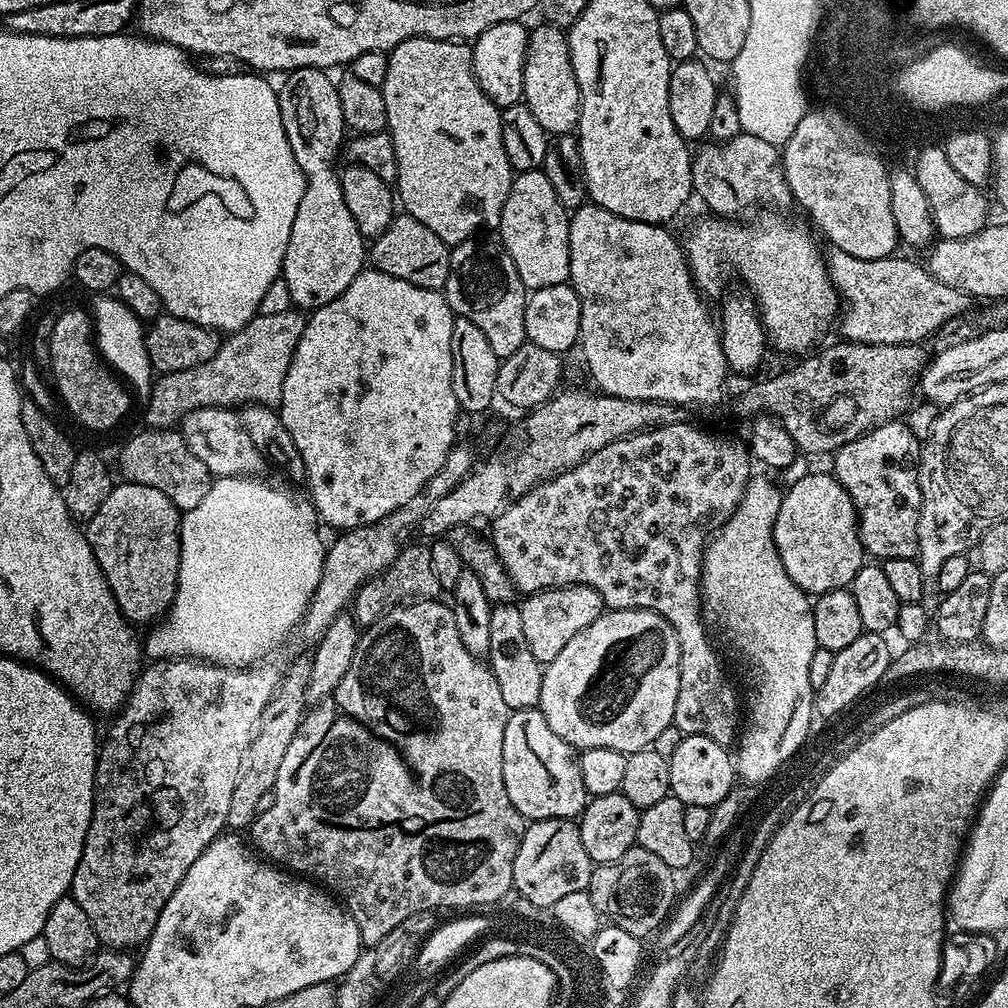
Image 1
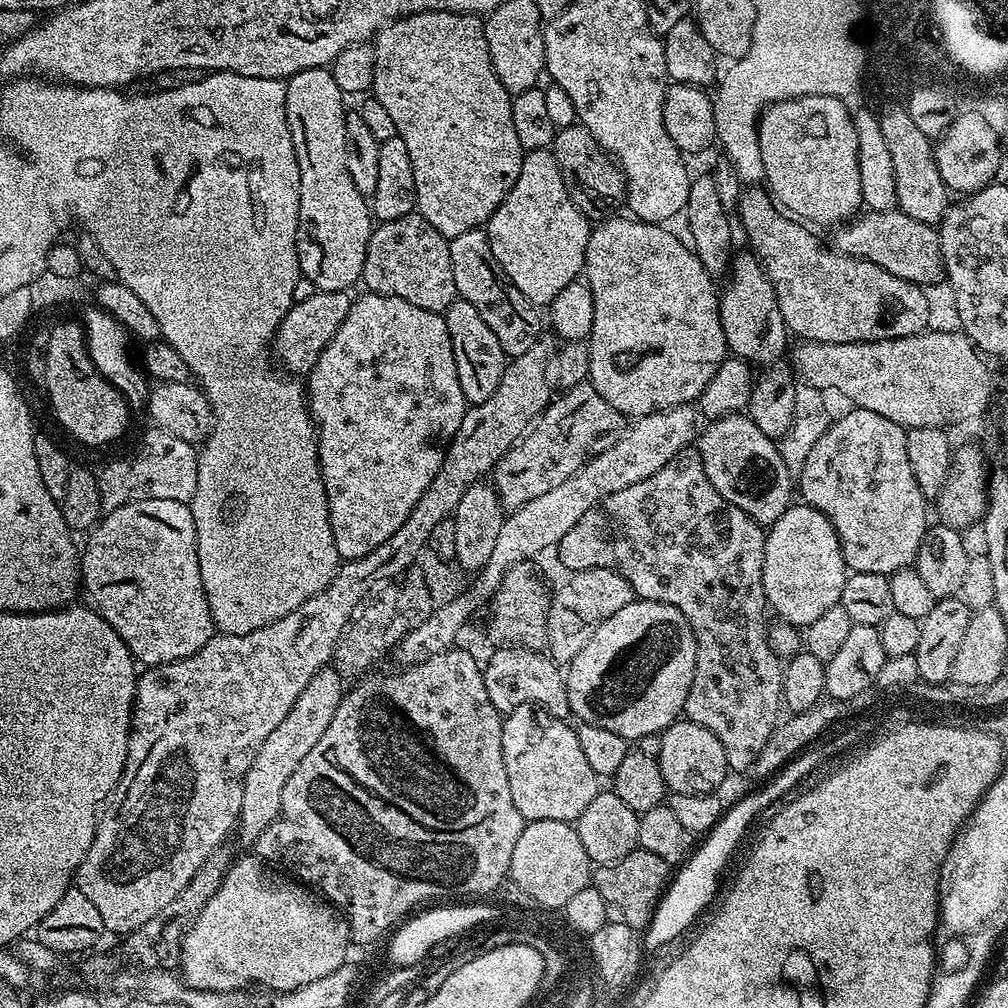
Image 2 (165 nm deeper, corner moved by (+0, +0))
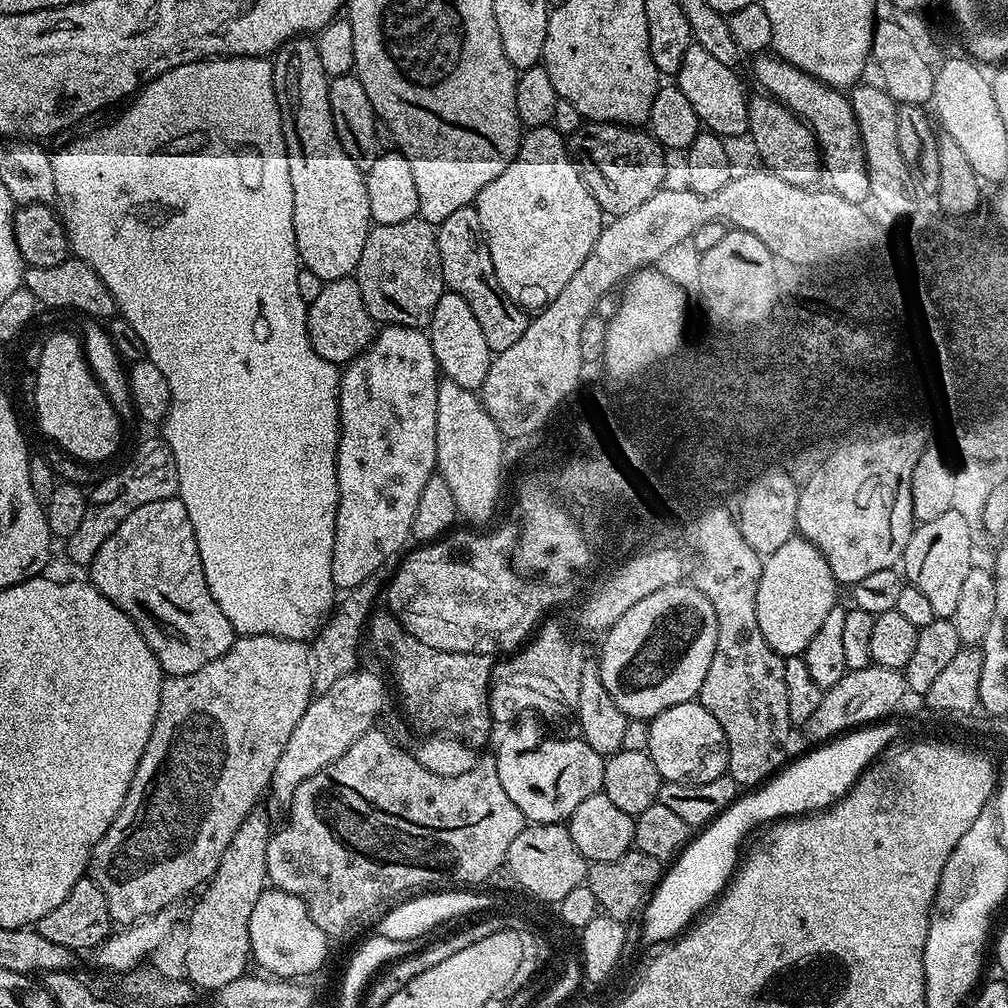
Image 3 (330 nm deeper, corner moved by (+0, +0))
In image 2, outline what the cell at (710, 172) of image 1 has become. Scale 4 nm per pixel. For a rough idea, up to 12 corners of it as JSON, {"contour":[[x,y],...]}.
{"contour":[[763,187],[747,247],[804,342],[928,327],[924,288],[828,248]]}

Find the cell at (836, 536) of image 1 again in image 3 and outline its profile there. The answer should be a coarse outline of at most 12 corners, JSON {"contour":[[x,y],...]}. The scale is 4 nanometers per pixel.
{"contour":[[809,540],[763,561],[756,617],[780,656],[799,656],[837,607]]}

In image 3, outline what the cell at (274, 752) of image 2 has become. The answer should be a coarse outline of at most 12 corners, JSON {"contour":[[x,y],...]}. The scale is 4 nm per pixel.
{"contour":[[238,826],[196,900],[188,968],[217,994],[249,971],[273,831]]}

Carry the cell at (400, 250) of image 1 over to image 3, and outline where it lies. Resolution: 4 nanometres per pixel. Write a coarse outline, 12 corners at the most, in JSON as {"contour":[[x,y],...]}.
{"contour":[[373,224],[354,278],[377,325],[427,329],[436,228]]}

